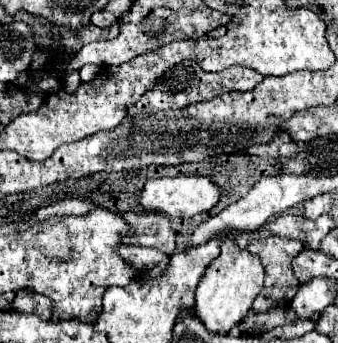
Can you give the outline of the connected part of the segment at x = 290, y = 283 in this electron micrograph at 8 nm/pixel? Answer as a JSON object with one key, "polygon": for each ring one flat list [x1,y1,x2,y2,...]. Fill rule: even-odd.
{"polygon":[[266,237,248,243,248,251,256,253,266,271,266,283,262,293,256,297,252,311,268,311,278,301,292,301,298,293,300,281,292,273,292,259,304,249,300,241,282,237]]}

